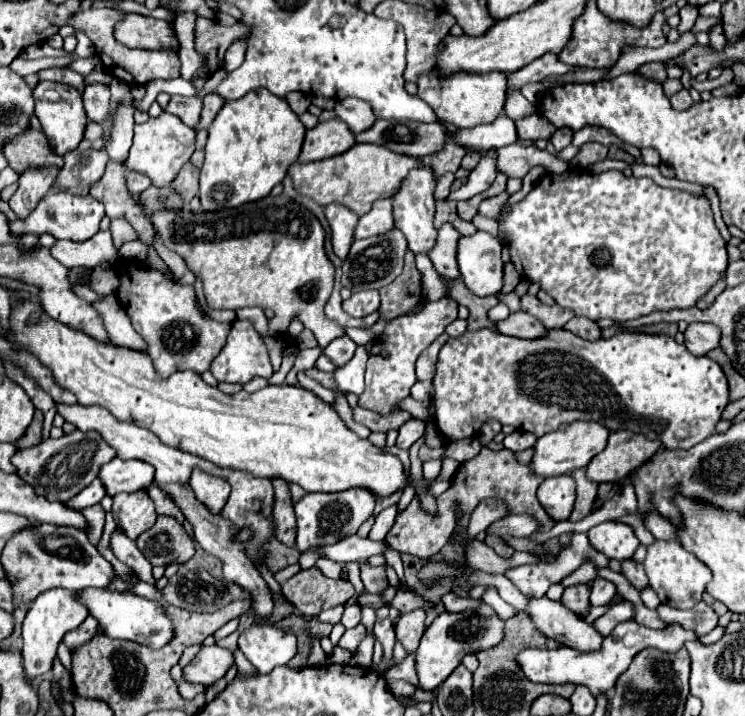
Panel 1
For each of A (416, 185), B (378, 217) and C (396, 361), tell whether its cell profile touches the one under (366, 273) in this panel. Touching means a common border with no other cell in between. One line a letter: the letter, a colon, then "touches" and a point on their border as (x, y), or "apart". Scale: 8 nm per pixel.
A: touches (402, 235)
B: touches (373, 235)
C: apart

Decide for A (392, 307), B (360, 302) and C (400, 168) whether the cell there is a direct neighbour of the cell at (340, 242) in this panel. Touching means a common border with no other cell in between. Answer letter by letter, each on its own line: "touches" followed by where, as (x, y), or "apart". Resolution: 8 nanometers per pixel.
A: apart
B: apart
C: touches (344, 207)

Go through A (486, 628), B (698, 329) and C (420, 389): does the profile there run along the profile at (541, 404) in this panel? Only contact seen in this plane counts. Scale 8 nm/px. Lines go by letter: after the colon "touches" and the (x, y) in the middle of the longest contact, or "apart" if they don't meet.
A: apart
B: touches (692, 352)
C: touches (433, 390)

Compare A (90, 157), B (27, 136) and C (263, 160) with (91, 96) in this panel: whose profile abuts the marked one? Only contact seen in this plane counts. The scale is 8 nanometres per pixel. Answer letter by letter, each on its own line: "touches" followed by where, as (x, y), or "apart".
A: apart
B: apart
C: apart

